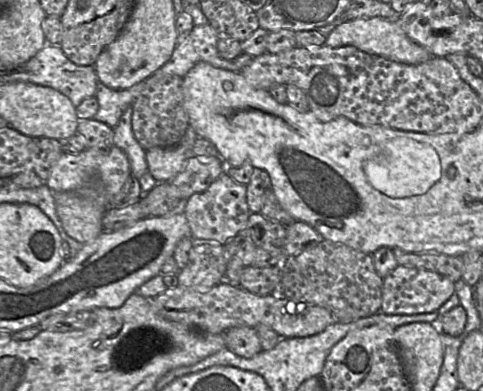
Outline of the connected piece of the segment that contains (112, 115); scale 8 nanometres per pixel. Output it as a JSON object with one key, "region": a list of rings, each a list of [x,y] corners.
{"region":[[[98,79],[95,97],[98,100],[99,108],[93,119],[107,124],[114,130],[123,112],[132,105],[145,85],[146,80],[130,88],[116,90],[105,86]]]}

